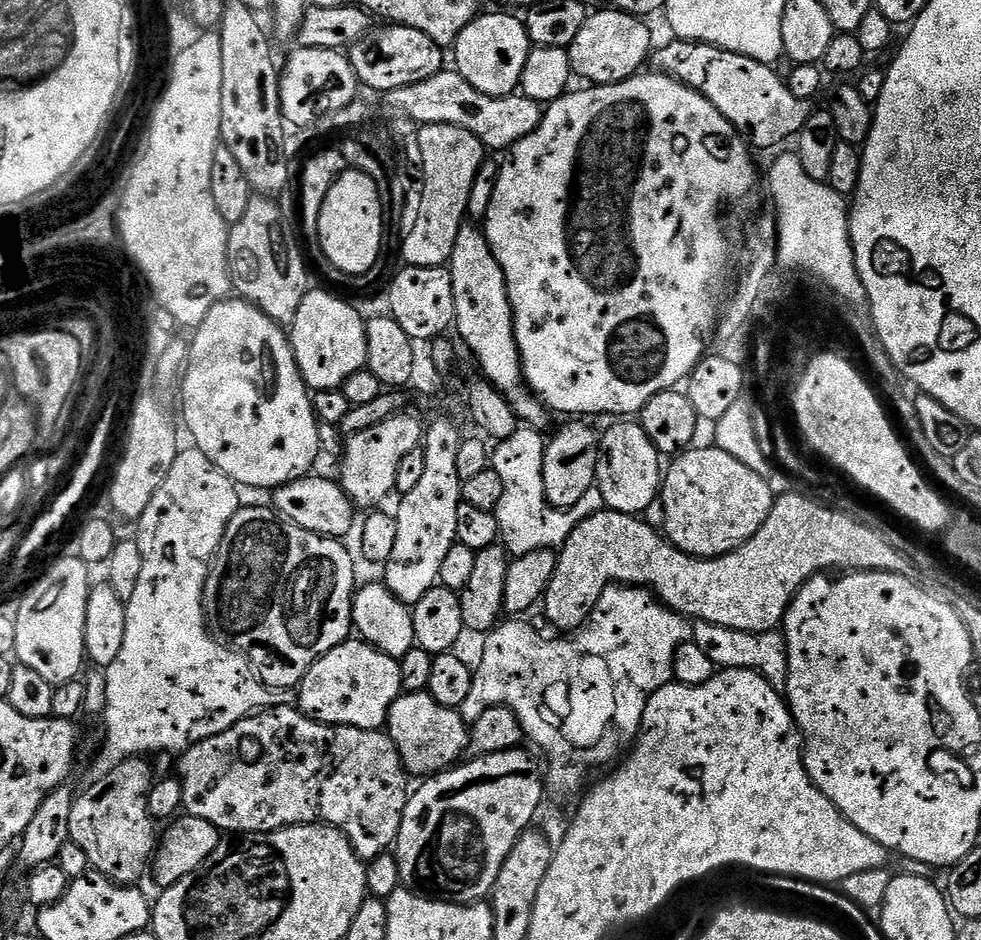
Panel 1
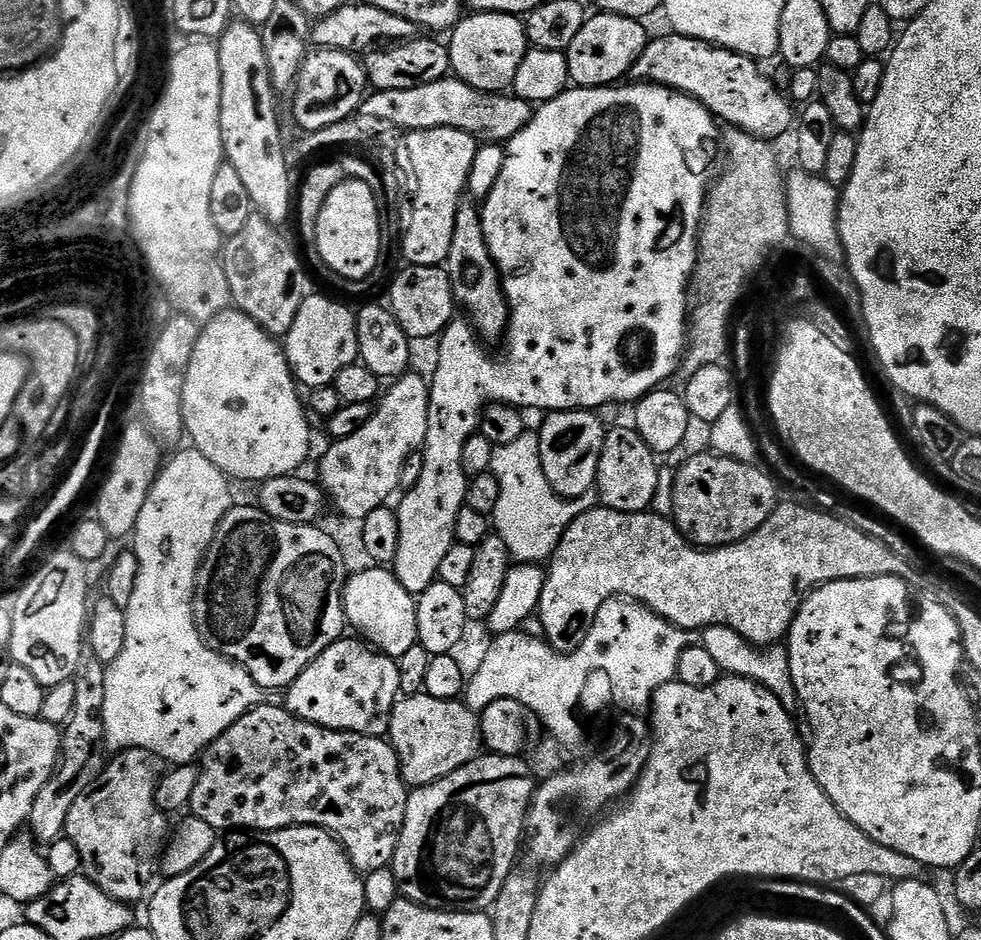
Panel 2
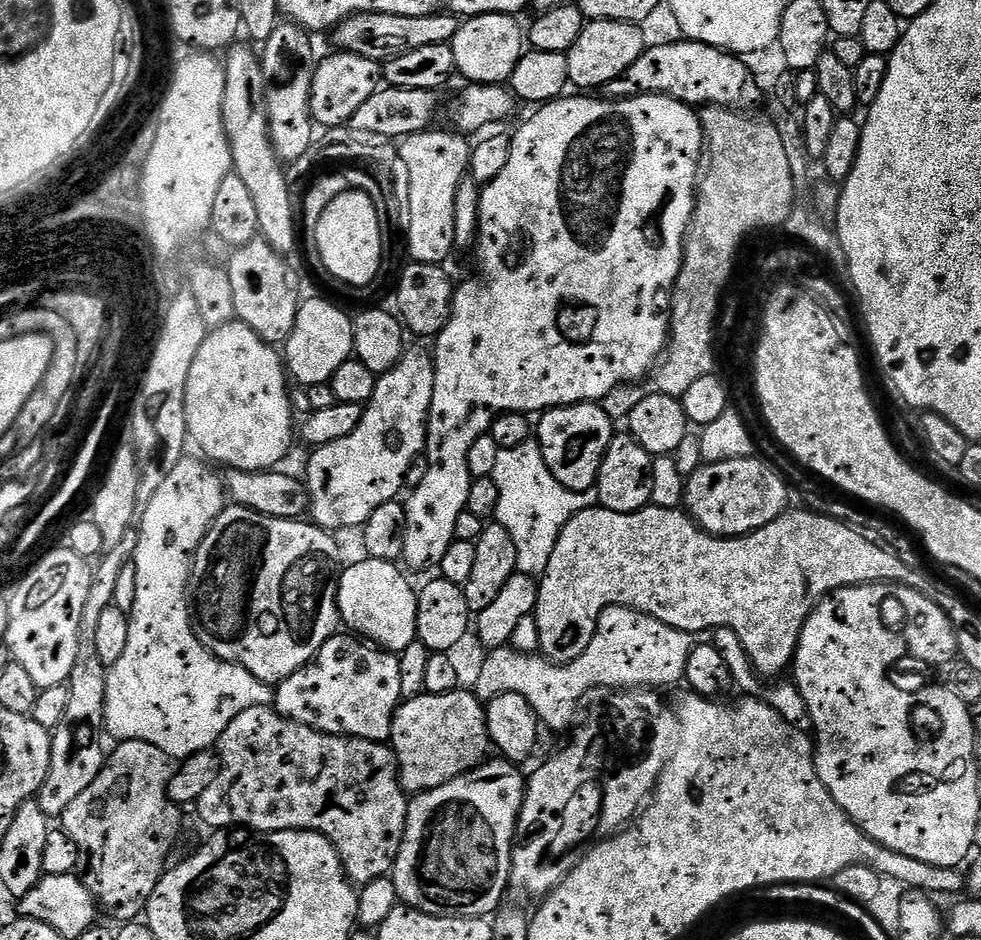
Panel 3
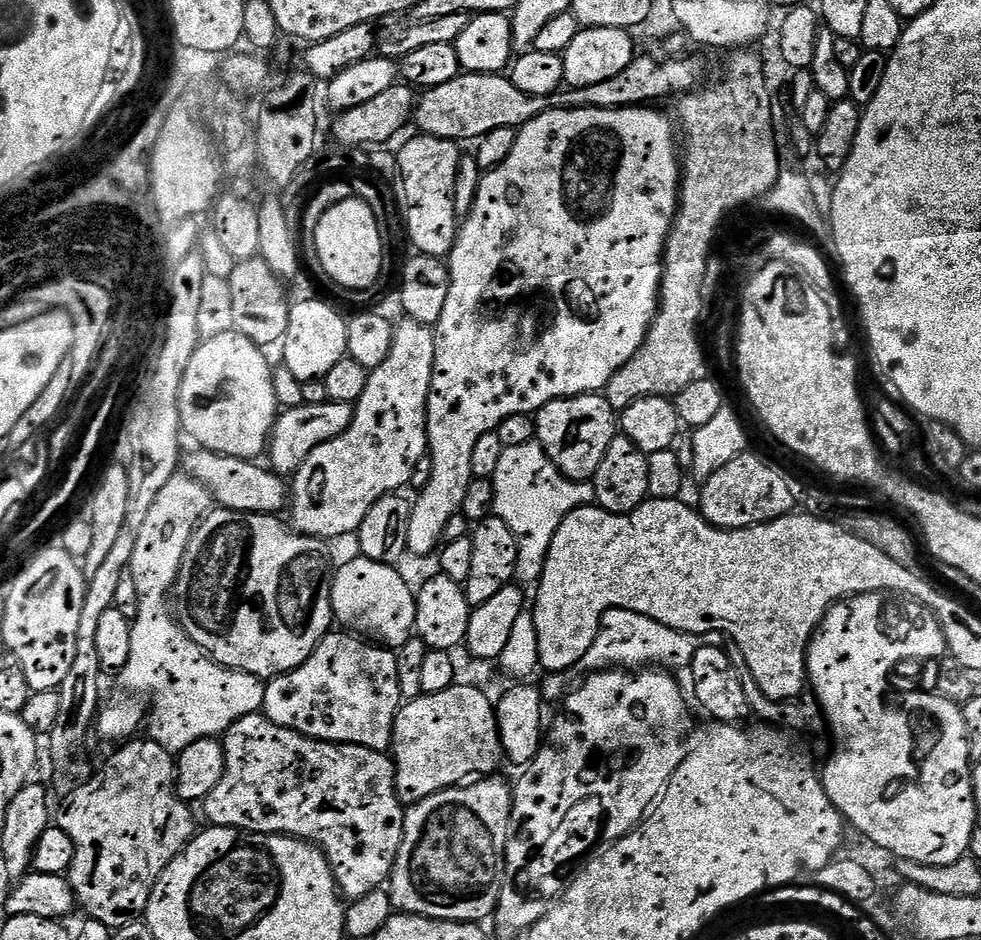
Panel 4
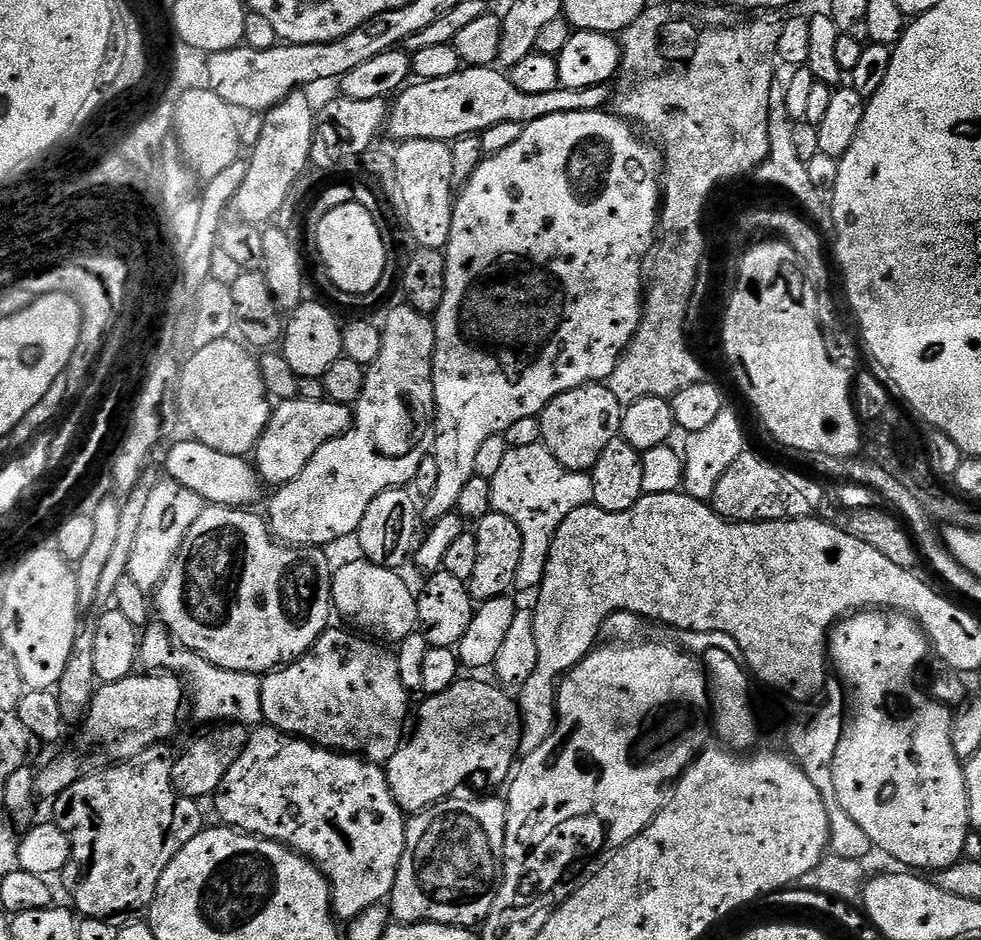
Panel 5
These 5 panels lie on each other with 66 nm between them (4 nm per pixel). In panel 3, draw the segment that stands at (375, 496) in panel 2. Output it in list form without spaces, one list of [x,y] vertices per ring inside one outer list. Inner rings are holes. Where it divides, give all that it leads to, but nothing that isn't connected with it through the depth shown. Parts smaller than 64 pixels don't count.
[[[409,347],[407,351],[405,351],[402,359],[400,359],[389,372],[383,373],[383,375],[377,379],[376,385],[374,386],[374,394],[368,399],[368,403],[363,405],[364,413],[358,422],[358,426],[354,426],[354,430],[350,430],[350,434],[346,434],[346,438],[338,438],[338,442],[319,445],[319,447],[313,451],[316,453],[308,460],[308,478],[306,477],[306,489],[308,493],[307,511],[310,513],[311,523],[325,530],[335,530],[342,527],[363,528],[365,522],[370,518],[370,514],[374,514],[374,510],[378,510],[378,506],[393,503],[393,501],[399,497],[396,495],[398,495],[400,491],[405,491],[407,471],[410,470],[411,463],[425,451],[428,442],[428,411],[430,410],[430,402],[434,398],[435,369],[434,356],[431,351],[423,352],[420,348]]]

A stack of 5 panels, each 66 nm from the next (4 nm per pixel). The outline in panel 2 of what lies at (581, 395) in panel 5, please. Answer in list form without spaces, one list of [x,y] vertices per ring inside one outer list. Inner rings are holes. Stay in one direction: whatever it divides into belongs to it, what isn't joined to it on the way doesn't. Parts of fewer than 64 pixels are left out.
[[[592,410],[550,412],[543,418],[544,425],[538,428],[538,435],[542,470],[546,474],[546,482],[550,482],[550,486],[563,500],[589,495],[596,487],[598,462],[606,431],[605,424]]]

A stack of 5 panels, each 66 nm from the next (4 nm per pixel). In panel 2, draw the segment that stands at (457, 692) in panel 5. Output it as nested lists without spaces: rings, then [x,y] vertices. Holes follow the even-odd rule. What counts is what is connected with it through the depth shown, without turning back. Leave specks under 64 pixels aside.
[[[408,694],[397,699],[388,719],[387,739],[400,760],[400,773],[409,789],[424,788],[454,774],[454,770],[476,759],[481,751],[477,713],[472,713],[462,701],[427,694]]]

